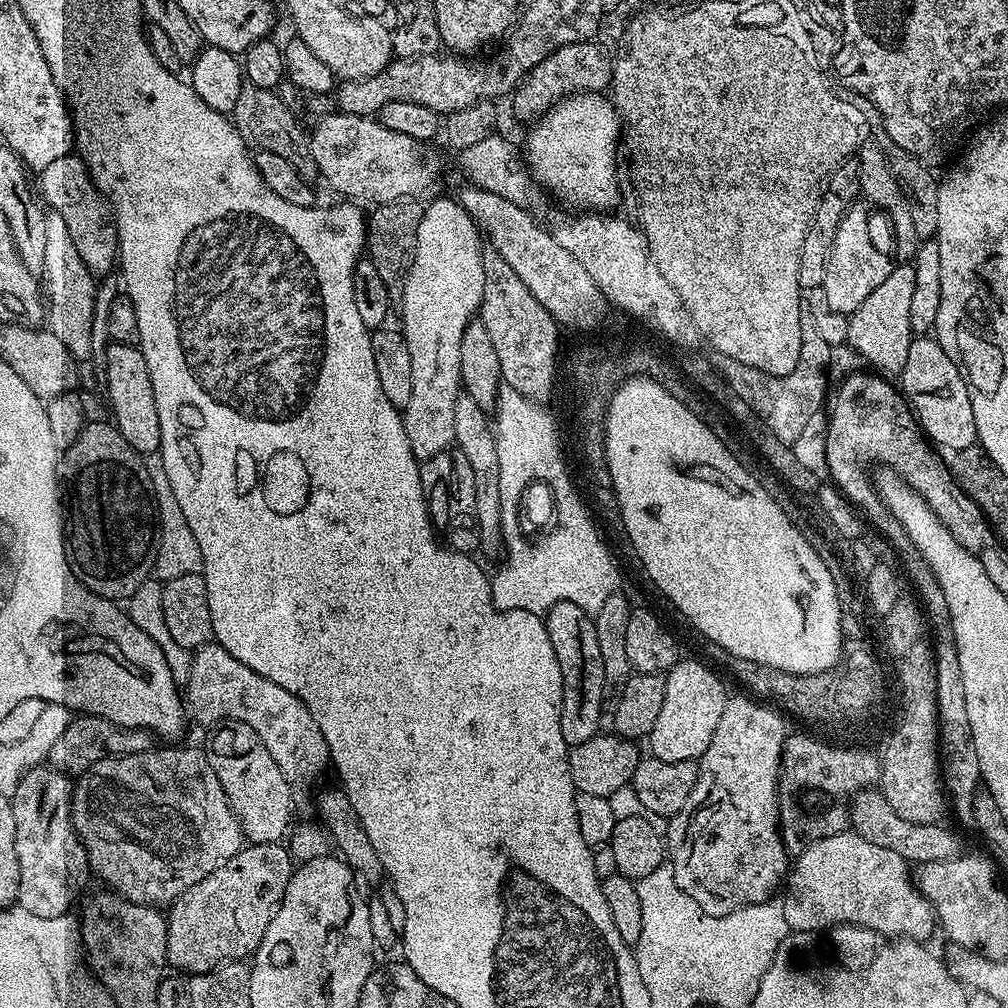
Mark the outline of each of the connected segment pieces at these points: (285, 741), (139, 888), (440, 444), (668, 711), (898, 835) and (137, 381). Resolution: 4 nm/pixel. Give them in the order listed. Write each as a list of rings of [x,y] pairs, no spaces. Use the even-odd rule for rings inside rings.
[[[215,642],[195,649],[186,687],[186,704],[194,720],[196,715],[197,722],[207,726],[215,726],[225,720],[237,720],[250,726],[250,730],[262,738],[262,746],[270,750],[270,758],[278,762],[278,770],[282,770],[292,791],[293,805],[297,809],[307,804],[309,807],[308,791],[324,771],[329,771],[330,757],[326,738],[322,738],[322,730],[318,730],[318,722],[310,718],[310,710],[306,710],[297,696],[270,682],[270,678],[254,674],[250,666],[242,666],[238,658]]]
[[[180,746],[160,747],[142,754],[111,756],[95,764],[91,772],[83,773],[75,781],[72,789],[72,825],[84,843],[89,869],[95,875],[97,872],[108,883],[105,885],[111,891],[123,896],[126,900],[133,900],[136,904],[168,906],[171,905],[172,901],[177,900],[183,892],[190,890],[190,886],[202,882],[202,878],[206,878],[206,874],[214,874],[214,870],[218,870],[218,866],[222,866],[230,858],[234,858],[234,854],[238,854],[240,849],[245,847],[246,841],[238,818],[234,814],[234,810],[228,805],[228,799],[222,790],[222,782],[218,782],[218,774],[214,770],[214,766],[210,766],[207,751],[200,749],[199,752],[196,748],[176,748]]]
[[[436,198],[431,201],[432,205],[427,205],[422,214],[422,222],[418,222],[418,246],[414,254],[414,262],[410,266],[410,274],[406,278],[406,286],[404,287],[404,296],[398,301],[400,308],[400,316],[404,319],[402,331],[406,338],[406,346],[410,346],[410,366],[413,376],[413,393],[410,394],[410,402],[402,409],[404,418],[404,429],[406,430],[406,438],[410,438],[410,450],[414,450],[417,460],[423,462],[434,458],[434,454],[444,452],[454,444],[454,402],[458,402],[458,398],[462,395],[462,385],[460,383],[460,359],[462,358],[462,334],[468,323],[477,315],[480,303],[482,302],[482,294],[484,293],[484,254],[485,249],[480,248],[480,236],[482,240],[482,232],[472,216],[460,205],[459,199],[444,200],[445,198]]]
[[[677,659],[674,667],[668,669],[665,680],[665,698],[658,720],[646,744],[652,747],[651,755],[662,762],[696,762],[704,755],[714,730],[722,718],[729,693],[724,692],[724,684],[704,664],[696,660]]]
[[[880,790],[865,791],[863,795],[851,805],[850,824],[858,835],[862,838],[866,838],[866,842],[874,842],[874,846],[886,846],[886,850],[894,850],[894,854],[898,854],[901,858],[916,866],[925,864],[926,862],[953,860],[955,856],[961,855],[962,852],[959,838],[956,837],[950,829],[943,828],[943,823],[915,824],[914,822],[900,818],[897,811],[890,806],[890,803]]]
[[[109,343],[102,361],[104,367],[104,384],[108,387],[108,404],[112,407],[111,419],[117,430],[130,442],[138,453],[159,452],[162,442],[162,426],[158,426],[158,405],[154,402],[154,386],[150,386],[150,370],[146,370],[146,356],[143,356],[136,344]]]

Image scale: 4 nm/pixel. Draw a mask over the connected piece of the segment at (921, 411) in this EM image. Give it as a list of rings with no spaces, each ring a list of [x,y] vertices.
[[[920,334],[913,339],[904,371],[899,373],[898,384],[912,405],[924,435],[933,445],[951,450],[964,449],[977,443],[974,410],[970,406],[970,394],[963,371],[931,335]]]

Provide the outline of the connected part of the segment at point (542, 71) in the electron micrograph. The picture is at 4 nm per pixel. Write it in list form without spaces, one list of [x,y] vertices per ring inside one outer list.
[[[580,41],[559,47],[528,72],[515,89],[512,110],[520,120],[531,121],[543,115],[558,100],[582,92],[603,93],[612,82],[612,60],[595,45],[595,41]]]

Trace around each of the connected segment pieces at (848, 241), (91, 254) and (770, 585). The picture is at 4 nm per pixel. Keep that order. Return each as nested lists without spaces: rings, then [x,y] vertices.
[[[857,202],[838,222],[838,234],[834,234],[834,242],[830,246],[830,254],[826,258],[826,278],[822,285],[826,294],[826,302],[836,312],[851,314],[870,298],[870,293],[890,275],[894,266],[891,255],[888,256],[876,245],[872,237],[872,224],[868,221],[870,208],[867,203]]]
[[[69,154],[50,162],[50,166],[38,173],[38,180],[38,192],[43,203],[51,211],[62,214],[62,222],[66,222],[66,230],[70,230],[70,238],[86,270],[90,270],[93,277],[107,277],[111,273],[108,271],[115,269],[118,264],[116,222],[112,219],[112,207],[104,199],[104,193],[96,189],[88,167],[79,155]]]
[[[627,379],[617,388],[609,402],[608,415],[605,418],[605,462],[612,479],[610,492],[616,495],[616,504],[620,507],[620,520],[624,523],[624,532],[640,559],[646,575],[652,584],[709,640],[728,651],[729,657],[750,658],[750,662],[762,662],[778,670],[793,672],[799,676],[818,674],[836,667],[842,659],[842,649],[846,643],[843,628],[840,625],[841,609],[838,590],[834,578],[827,570],[826,562],[819,557],[818,551],[800,532],[795,522],[778,506],[775,495],[767,487],[756,481],[755,477],[740,464],[738,458],[727,448],[717,429],[707,424],[693,410],[676,412],[676,404],[668,404],[667,394],[660,393],[660,388],[634,382]]]

